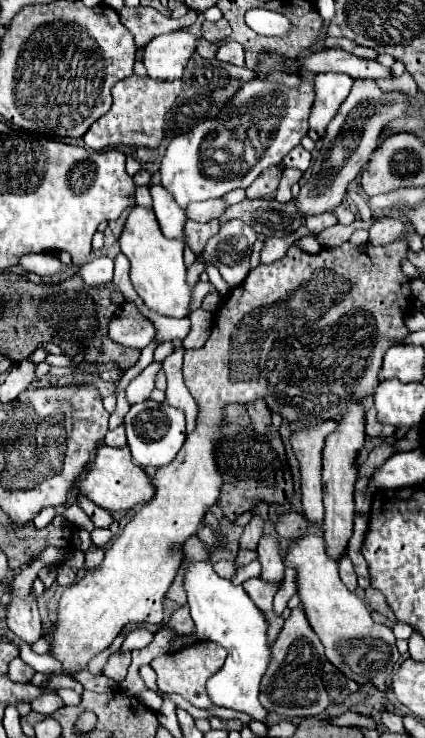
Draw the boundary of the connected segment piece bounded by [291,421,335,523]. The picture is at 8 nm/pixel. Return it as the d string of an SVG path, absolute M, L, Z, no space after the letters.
M323 421L315 427L293 431L291 447L301 471L301 501L303 511L311 523L323 521L323 493L321 493L321 451L325 437L335 429L335 421Z

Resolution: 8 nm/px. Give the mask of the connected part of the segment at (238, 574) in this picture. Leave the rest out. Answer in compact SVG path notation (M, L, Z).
M253 561L253 563L249 563L249 565L239 567L239 569L235 571L235 577L231 579L231 583L233 583L233 585L241 585L243 581L247 581L247 579L251 579L251 577L259 577L259 573L261 573L261 565L259 565L259 561Z

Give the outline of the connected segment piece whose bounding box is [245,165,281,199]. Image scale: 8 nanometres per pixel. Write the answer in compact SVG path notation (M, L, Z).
M277 165L269 167L267 171L263 171L257 181L253 181L253 185L249 185L245 189L247 193L247 199L257 199L257 197L267 197L267 195L273 195L277 185L281 181L281 169Z

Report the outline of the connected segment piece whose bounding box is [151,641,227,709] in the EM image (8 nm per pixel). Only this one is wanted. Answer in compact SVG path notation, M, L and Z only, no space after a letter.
M195 641L191 645L181 647L175 653L165 653L151 661L151 667L157 673L157 685L163 693L177 693L183 699L187 699L191 705L207 709L211 707L209 697L205 697L205 681L209 675L217 673L221 665L225 663L227 651L221 645L215 645L213 641Z

